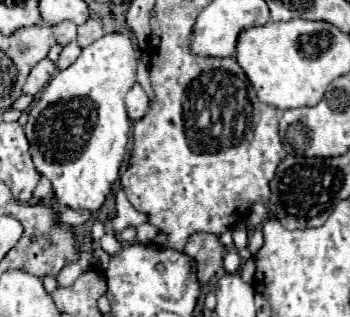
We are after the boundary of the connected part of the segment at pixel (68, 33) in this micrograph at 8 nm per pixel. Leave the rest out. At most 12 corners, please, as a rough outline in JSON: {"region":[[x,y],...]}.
{"region":[[68,20],[54,26],[56,42],[76,40],[76,24]]}

